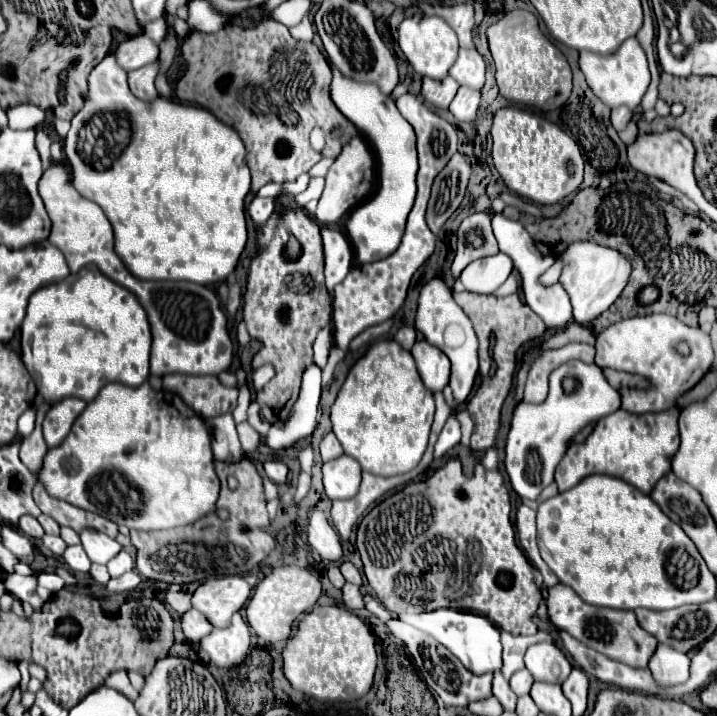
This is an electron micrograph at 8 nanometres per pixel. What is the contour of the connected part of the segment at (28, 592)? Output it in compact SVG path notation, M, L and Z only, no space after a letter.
M8 573L4 579L6 591L12 593L14 597L18 597L20 601L26 601L32 605L34 611L38 611L42 607L42 599L36 593L38 587L38 579L36 575L18 575L18 573Z

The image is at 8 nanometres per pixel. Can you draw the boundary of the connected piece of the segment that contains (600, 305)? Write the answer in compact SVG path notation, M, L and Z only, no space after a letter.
M578 241L572 243L562 255L564 259L564 271L562 271L562 285L568 291L574 307L574 321L580 325L590 323L598 315L602 315L622 293L630 279L630 261L624 259L618 251L612 251L608 247L600 247L598 243L590 241Z

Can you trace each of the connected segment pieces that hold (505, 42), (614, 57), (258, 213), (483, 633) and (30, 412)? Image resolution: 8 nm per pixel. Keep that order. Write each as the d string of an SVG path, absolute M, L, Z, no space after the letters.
M516 9L506 13L500 21L486 29L486 35L496 65L496 83L504 99L538 111L564 107L572 93L572 69L562 51L540 31L538 19L530 11Z
M636 37L626 39L618 47L618 51L614 51L610 55L598 55L598 53L592 53L592 51L580 51L580 69L582 69L584 77L586 77L588 87L610 109L620 107L620 105L628 105L630 109L636 109L640 105L640 101L642 101L642 95L646 93L646 89L650 85L648 61L646 61L646 55L644 55L640 43L636 41Z
M256 197L248 207L248 213L256 227L262 227L268 221L268 217L272 215L272 211L274 211L274 199L270 197Z
M436 609L430 613L414 615L414 625L432 635L438 643L442 643L450 653L454 653L466 669L472 673L492 673L502 667L502 643L500 643L500 631L494 623L490 623L486 617L458 611L458 609Z
M26 409L20 417L18 417L18 433L22 437L26 437L28 433L32 433L34 429L34 409Z

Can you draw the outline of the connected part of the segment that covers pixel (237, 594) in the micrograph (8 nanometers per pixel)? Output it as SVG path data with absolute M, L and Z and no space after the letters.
M242 575L208 579L192 595L192 607L206 615L214 627L228 625L230 617L246 603L252 587Z

